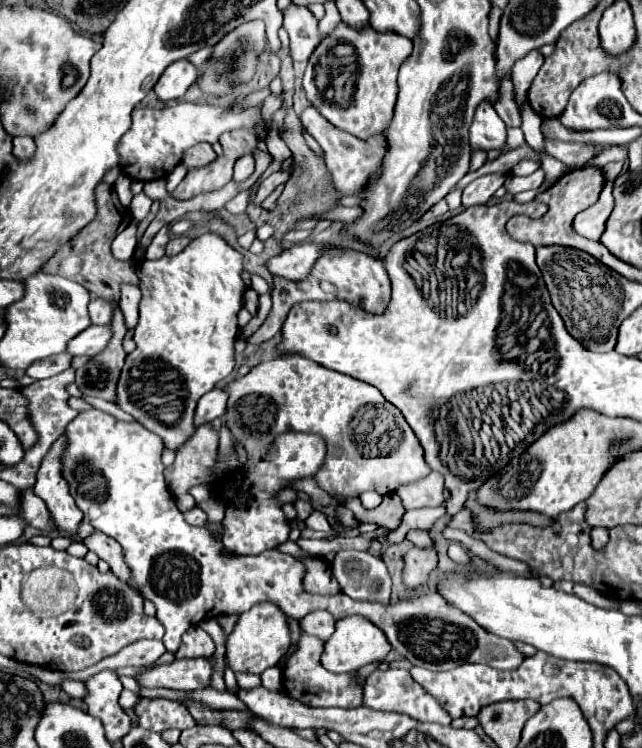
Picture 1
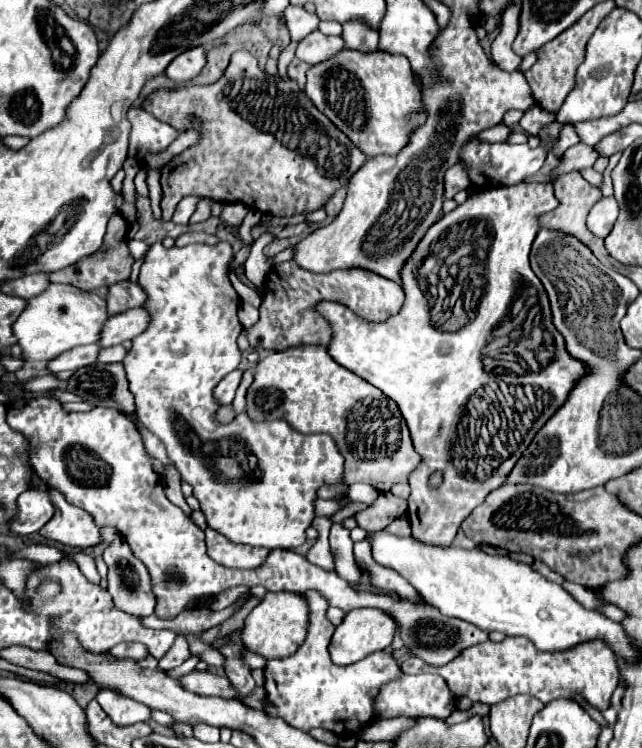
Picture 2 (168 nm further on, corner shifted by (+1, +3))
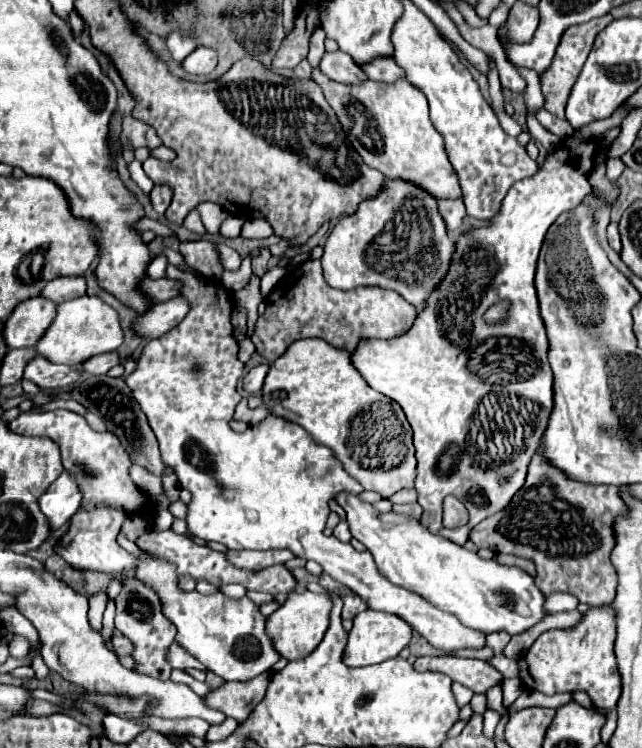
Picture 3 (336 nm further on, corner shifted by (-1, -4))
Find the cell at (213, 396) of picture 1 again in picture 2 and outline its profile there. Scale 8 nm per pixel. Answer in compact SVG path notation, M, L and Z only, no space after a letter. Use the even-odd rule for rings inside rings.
M236 369L236 371L228 373L228 375L226 375L218 385L216 385L216 389L214 389L214 399L216 399L216 403L218 403L220 407L232 403L240 379L242 379L242 371Z

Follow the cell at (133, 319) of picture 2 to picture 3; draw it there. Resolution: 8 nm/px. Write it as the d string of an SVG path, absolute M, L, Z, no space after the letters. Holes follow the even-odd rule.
M184 296L160 302L154 308L150 308L146 314L136 316L134 330L146 338L158 338L170 332L174 326L178 326L188 314L188 310L190 310L190 304Z

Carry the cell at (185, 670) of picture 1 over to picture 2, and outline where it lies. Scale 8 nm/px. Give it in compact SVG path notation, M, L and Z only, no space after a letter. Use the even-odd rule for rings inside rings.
M190 671L186 675L182 675L178 679L178 683L190 691L190 693L196 693L196 695L210 695L210 697L224 697L224 699L232 699L236 697L236 693L232 691L230 683L226 677L218 677L210 671Z

